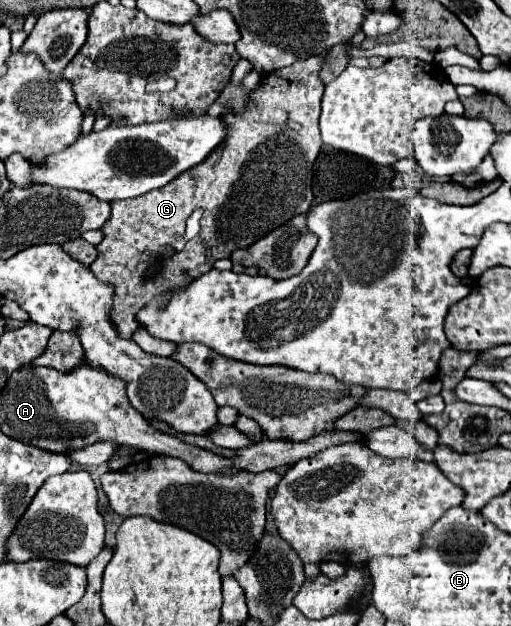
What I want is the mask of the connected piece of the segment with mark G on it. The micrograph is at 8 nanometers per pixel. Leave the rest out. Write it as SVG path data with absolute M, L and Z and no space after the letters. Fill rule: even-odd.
M321 55L297 61L287 69L275 69L271 73L263 73L263 85L249 93L247 107L249 111L233 111L227 107L223 111L223 121L231 125L231 133L227 133L227 141L203 161L203 165L195 165L187 173L181 173L171 185L163 189L153 189L147 197L137 197L135 201L113 201L111 217L101 227L105 239L97 245L99 257L91 265L91 271L101 281L107 281L115 287L115 301L111 309L111 321L115 323L121 337L131 339L131 335L141 327L135 321L135 313L147 305L153 297L167 293L177 287L189 285L193 279L201 277L217 259L229 257L235 249L245 249L277 229L279 225L291 221L295 215L307 213L313 203L311 177L313 163L323 145L319 133L319 113L321 113L321 95L323 81L319 71L325 59ZM201 209L201 231L195 239L187 241L183 251L175 251L173 243L185 235L185 221L195 211Z

